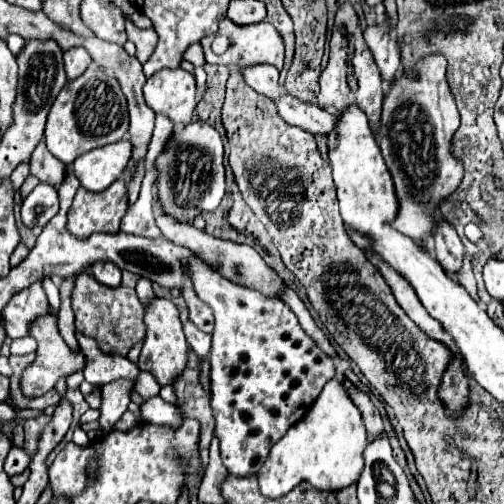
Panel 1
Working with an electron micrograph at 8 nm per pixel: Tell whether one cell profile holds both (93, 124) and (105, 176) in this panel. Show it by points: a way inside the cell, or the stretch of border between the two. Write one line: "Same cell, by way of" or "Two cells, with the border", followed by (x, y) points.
Two cells, with the border (71, 165), (80, 155), (85, 155), (88, 151), (93, 151), (98, 147), (117, 143), (126, 137)

